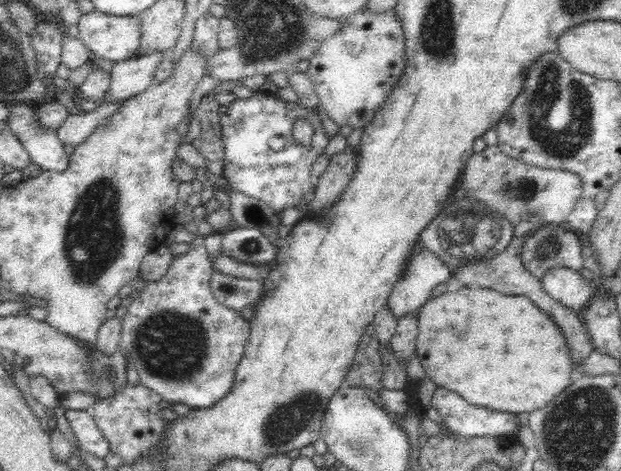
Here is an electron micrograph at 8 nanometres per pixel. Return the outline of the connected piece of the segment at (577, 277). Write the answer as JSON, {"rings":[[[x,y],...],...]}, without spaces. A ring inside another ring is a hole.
{"rings":[[[550,267],[540,280],[549,296],[577,313],[581,313],[596,294],[595,286],[573,268]]]}

